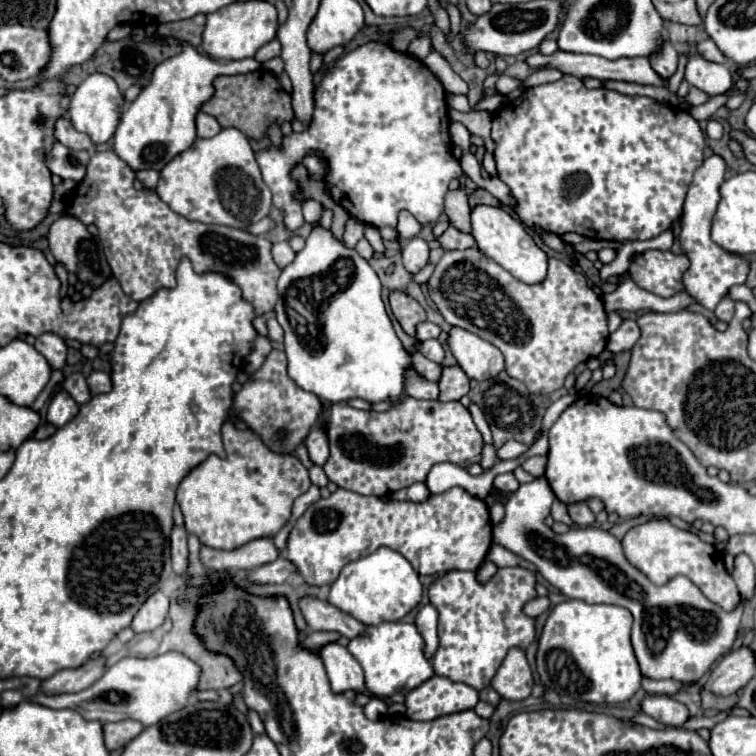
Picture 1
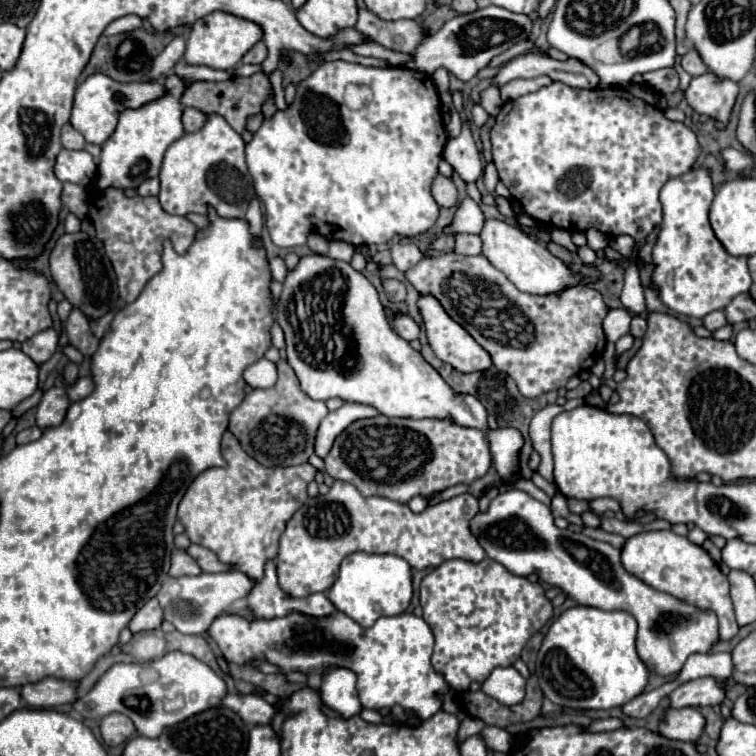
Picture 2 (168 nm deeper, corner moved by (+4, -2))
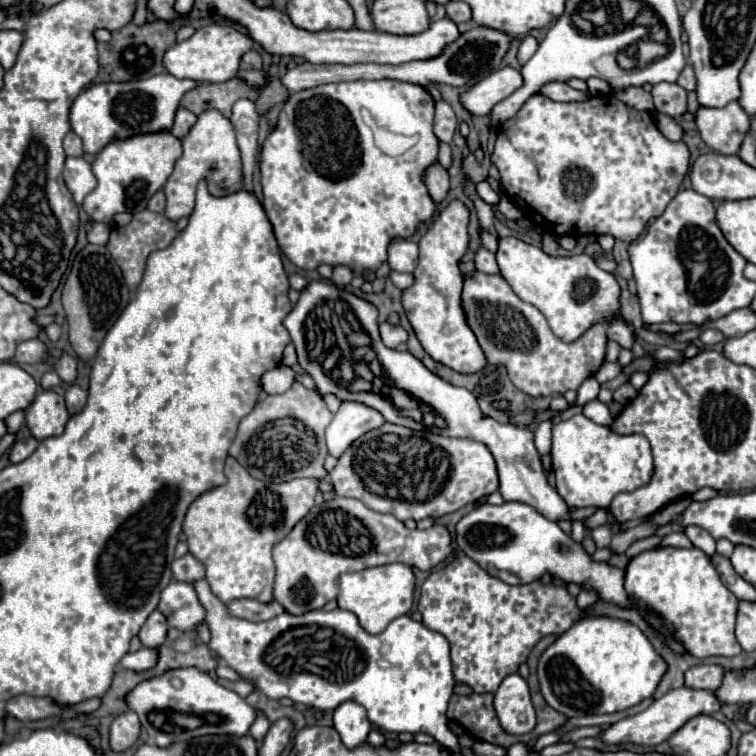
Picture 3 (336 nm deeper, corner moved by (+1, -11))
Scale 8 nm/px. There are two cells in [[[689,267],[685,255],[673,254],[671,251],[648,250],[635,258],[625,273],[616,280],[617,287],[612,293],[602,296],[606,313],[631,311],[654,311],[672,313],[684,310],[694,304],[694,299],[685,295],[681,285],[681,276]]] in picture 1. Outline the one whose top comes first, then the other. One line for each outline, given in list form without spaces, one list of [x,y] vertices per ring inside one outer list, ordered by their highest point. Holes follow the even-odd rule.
[[[652,249],[635,258],[627,272],[640,288],[668,298],[683,291],[681,276],[688,267],[685,255]]]
[[[627,271],[616,280],[617,287],[612,293],[602,296],[602,303],[606,313],[631,311],[654,311],[659,313],[672,313],[684,310],[694,304],[694,299],[680,291],[674,296],[661,298],[637,286],[630,279]]]

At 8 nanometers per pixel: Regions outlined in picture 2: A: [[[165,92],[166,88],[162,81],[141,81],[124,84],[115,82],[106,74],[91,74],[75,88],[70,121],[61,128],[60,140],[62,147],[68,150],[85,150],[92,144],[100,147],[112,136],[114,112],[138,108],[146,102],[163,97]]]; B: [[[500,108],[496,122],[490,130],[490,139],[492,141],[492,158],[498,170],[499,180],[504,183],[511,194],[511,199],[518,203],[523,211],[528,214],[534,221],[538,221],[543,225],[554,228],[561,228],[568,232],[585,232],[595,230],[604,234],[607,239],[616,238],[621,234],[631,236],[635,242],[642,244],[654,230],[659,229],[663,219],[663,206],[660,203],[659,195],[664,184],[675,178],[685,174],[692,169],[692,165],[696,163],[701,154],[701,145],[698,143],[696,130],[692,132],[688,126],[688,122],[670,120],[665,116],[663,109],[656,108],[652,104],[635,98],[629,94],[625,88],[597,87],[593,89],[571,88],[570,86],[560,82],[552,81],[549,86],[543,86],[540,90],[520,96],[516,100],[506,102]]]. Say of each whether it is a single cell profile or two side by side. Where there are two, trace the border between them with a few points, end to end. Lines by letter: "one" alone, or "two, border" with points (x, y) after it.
A: two, border (69, 122), (85, 139), (88, 145)
B: one

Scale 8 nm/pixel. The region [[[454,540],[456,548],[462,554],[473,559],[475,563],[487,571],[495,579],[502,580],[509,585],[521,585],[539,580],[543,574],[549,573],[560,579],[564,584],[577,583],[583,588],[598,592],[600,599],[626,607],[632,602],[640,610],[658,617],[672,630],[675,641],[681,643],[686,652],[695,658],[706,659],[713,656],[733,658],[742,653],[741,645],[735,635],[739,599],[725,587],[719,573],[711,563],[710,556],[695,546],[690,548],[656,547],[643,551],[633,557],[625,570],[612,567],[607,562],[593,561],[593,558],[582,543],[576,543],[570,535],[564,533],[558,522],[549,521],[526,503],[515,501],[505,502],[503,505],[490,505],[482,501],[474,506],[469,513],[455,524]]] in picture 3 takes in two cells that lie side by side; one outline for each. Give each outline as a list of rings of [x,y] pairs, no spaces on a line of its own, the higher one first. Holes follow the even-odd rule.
[[[482,501],[476,504],[455,524],[454,540],[462,554],[503,583],[527,584],[549,573],[564,584],[577,583],[583,588],[593,589],[600,599],[620,607],[632,603],[624,588],[624,570],[607,562],[593,561],[582,543],[576,543],[564,533],[558,522],[549,521],[526,503],[510,501],[498,506]]]
[[[695,546],[690,548],[656,547],[633,557],[626,566],[624,588],[632,602],[640,610],[658,617],[672,630],[675,641],[681,643],[686,652],[695,658],[706,659],[713,656],[733,658],[742,653],[735,635],[739,599],[725,587],[719,573],[711,563],[710,556]]]

